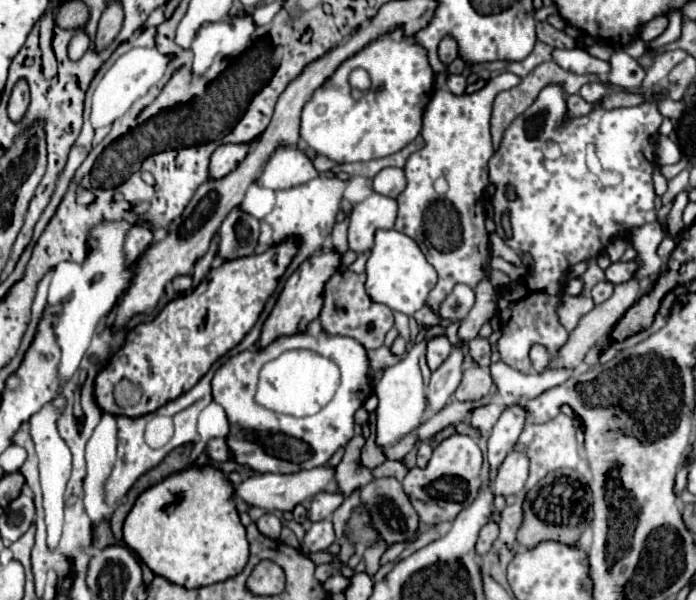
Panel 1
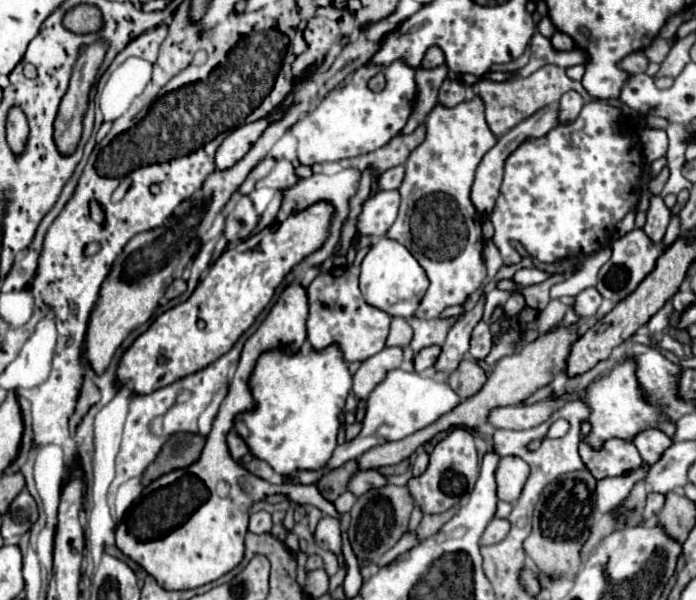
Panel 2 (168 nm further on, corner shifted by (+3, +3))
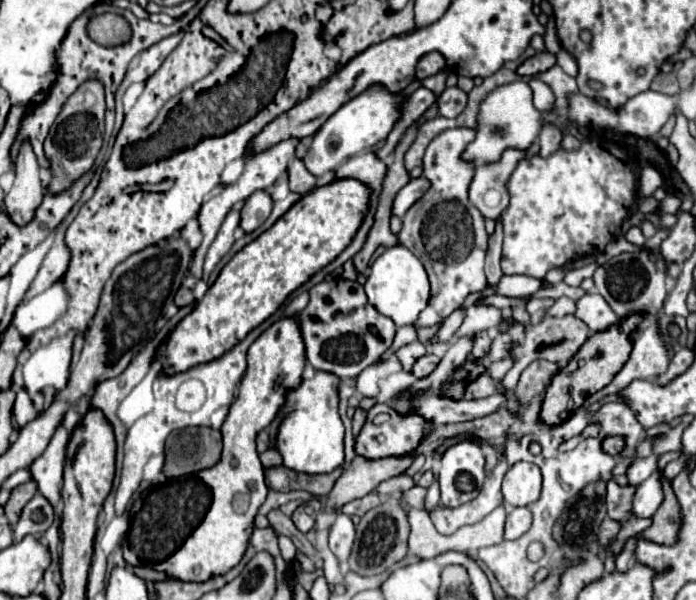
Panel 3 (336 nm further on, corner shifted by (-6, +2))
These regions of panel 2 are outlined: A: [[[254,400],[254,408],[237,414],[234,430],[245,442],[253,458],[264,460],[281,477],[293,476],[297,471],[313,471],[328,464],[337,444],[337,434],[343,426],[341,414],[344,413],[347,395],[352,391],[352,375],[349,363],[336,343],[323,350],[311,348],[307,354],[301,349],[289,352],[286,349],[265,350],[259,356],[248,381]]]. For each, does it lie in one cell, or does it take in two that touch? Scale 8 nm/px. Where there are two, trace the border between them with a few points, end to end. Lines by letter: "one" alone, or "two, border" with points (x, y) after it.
A: one

